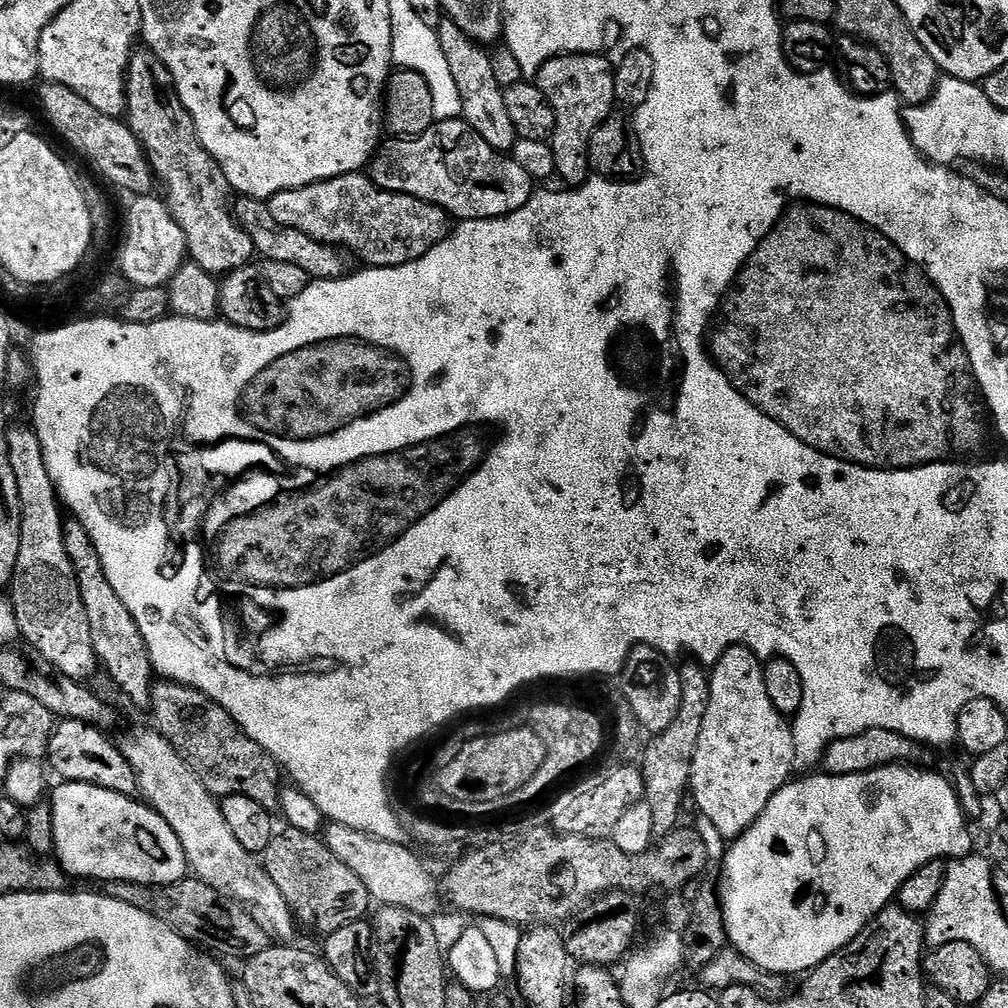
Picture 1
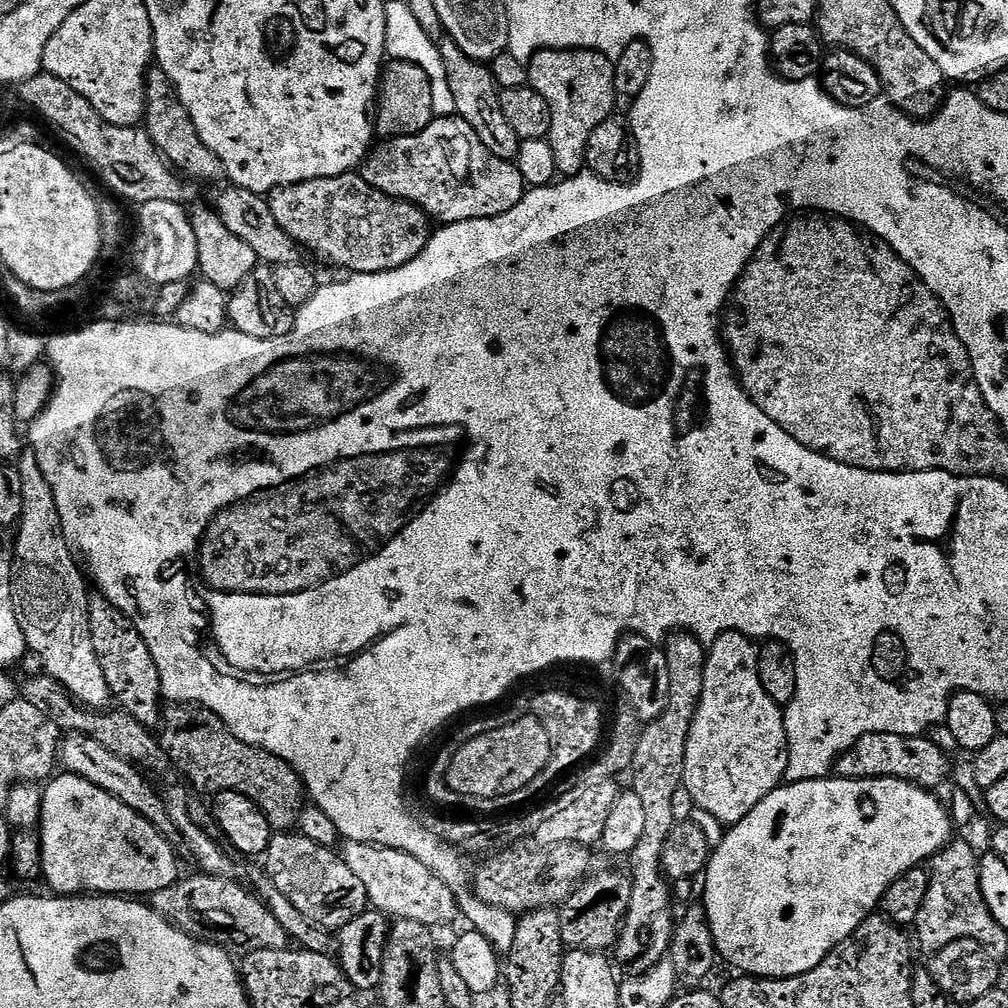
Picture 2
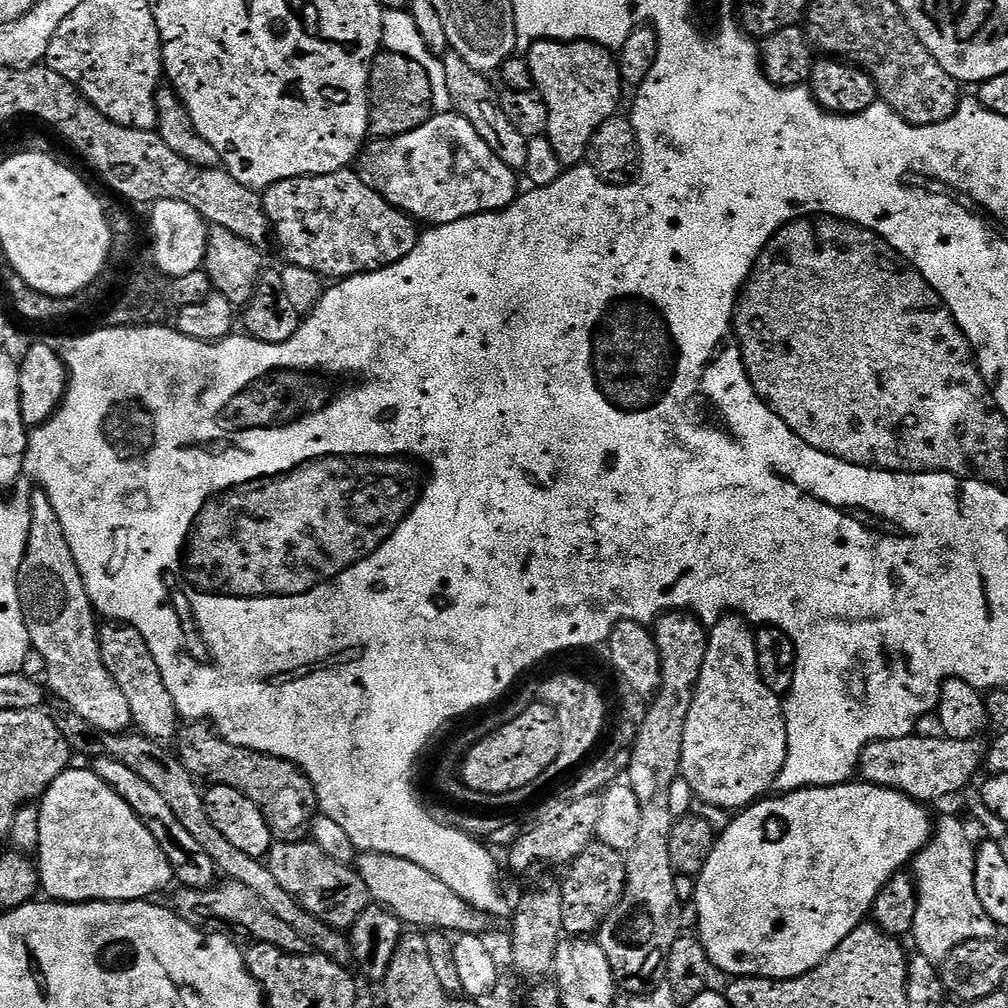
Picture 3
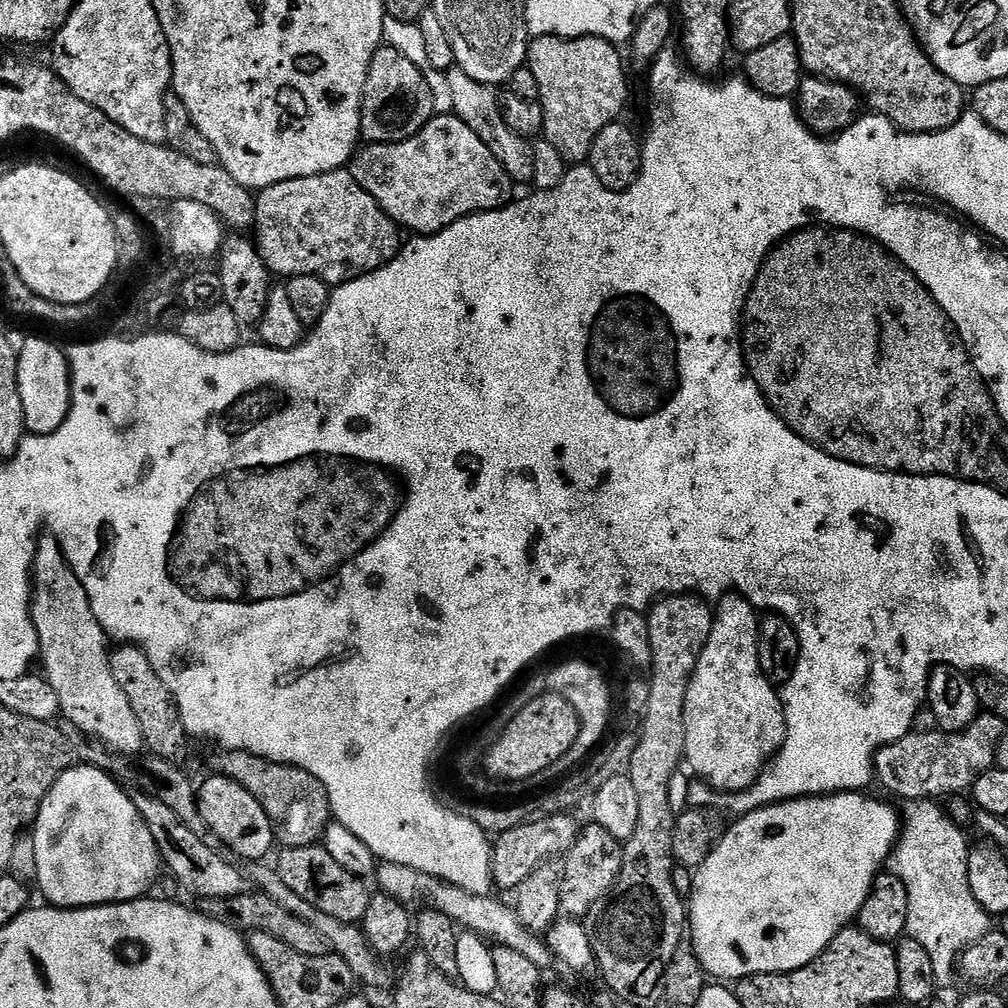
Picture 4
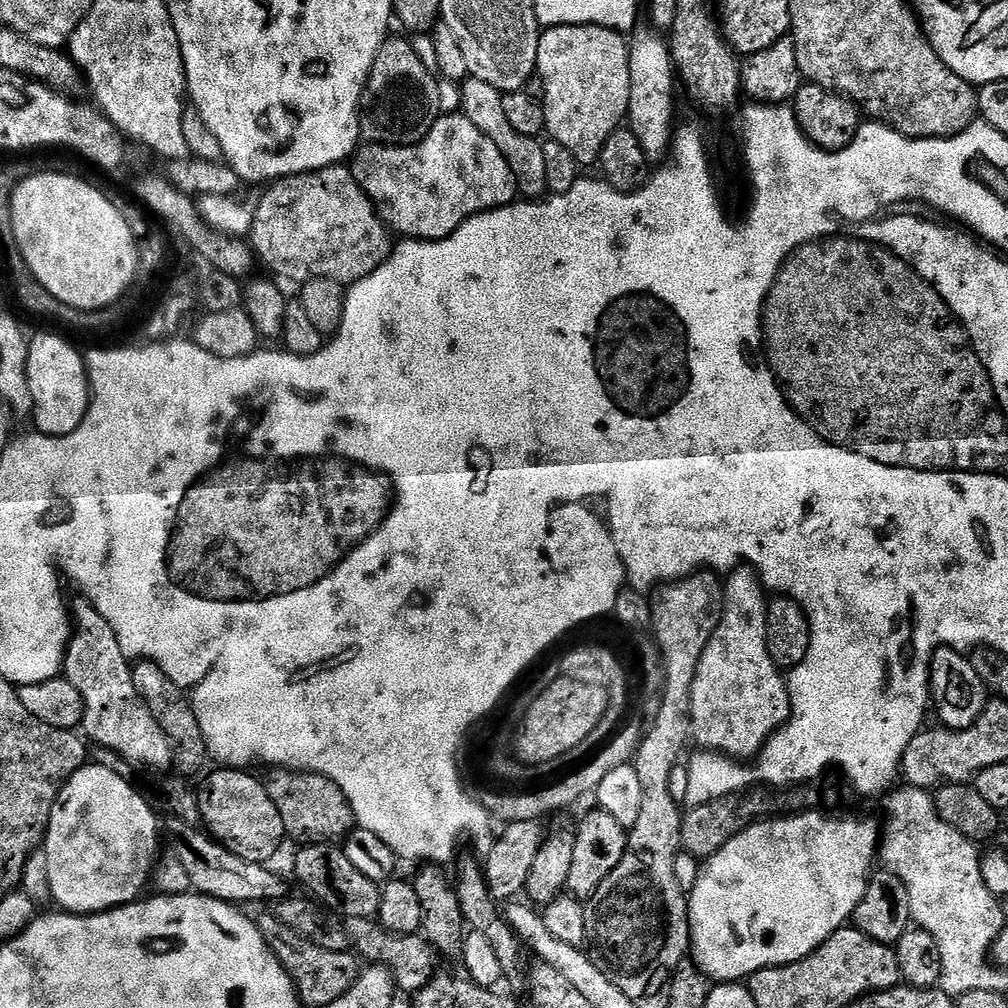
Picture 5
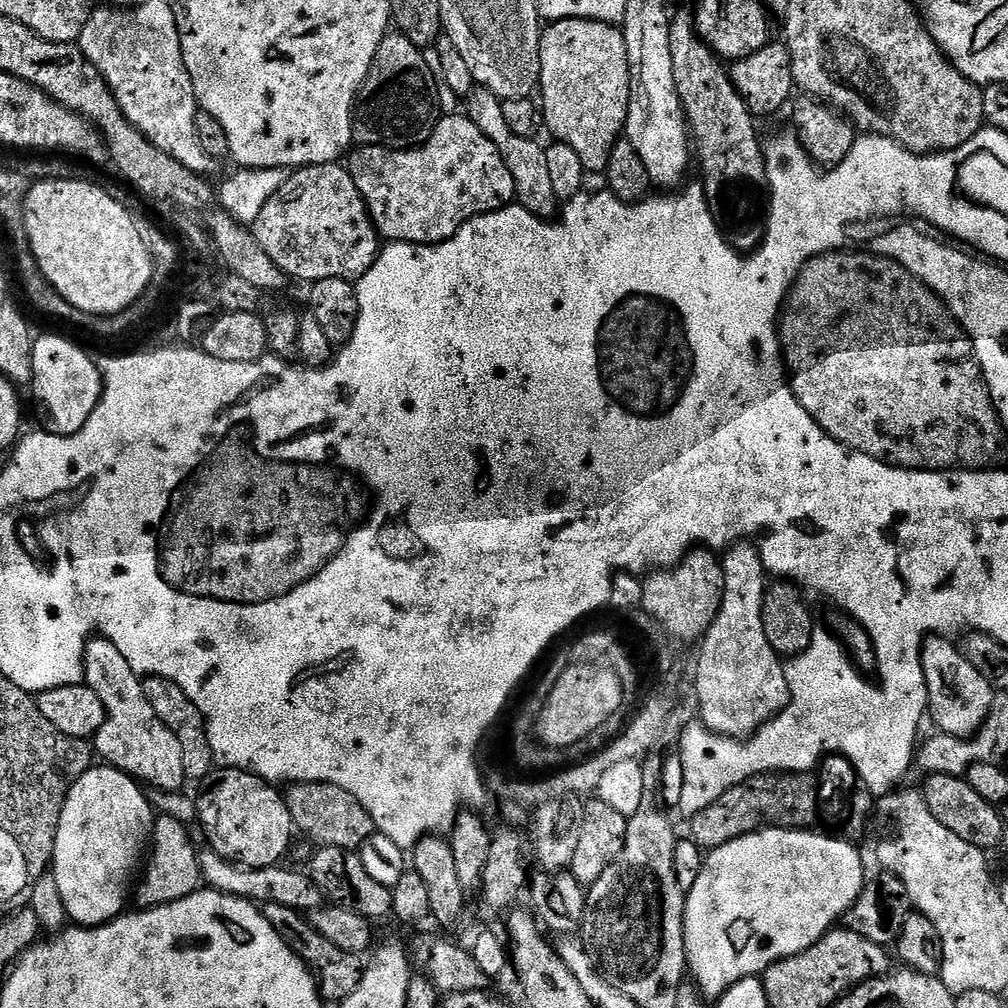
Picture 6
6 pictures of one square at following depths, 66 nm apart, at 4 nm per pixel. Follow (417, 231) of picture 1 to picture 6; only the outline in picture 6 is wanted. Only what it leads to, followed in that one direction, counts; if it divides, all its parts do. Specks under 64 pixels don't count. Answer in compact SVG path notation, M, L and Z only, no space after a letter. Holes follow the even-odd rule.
M343 163L311 164L291 173L287 182L269 198L258 218L250 224L258 246L269 256L270 262L284 272L285 277L315 282L320 279L351 281L367 272L382 251L382 240L372 224L362 194L354 186L354 178Z

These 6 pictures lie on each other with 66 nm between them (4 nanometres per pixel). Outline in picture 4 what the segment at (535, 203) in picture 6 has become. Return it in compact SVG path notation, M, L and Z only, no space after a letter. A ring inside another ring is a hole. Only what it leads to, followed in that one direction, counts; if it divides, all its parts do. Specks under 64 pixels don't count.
M458 66L447 73L446 79L448 79L448 92L452 95L451 111L465 120L489 144L499 158L500 165L506 169L517 185L524 184L527 180L528 183L535 181L534 147L525 137L510 130L510 126L504 121L500 109L501 97L497 89L470 78L470 74L466 74Z

